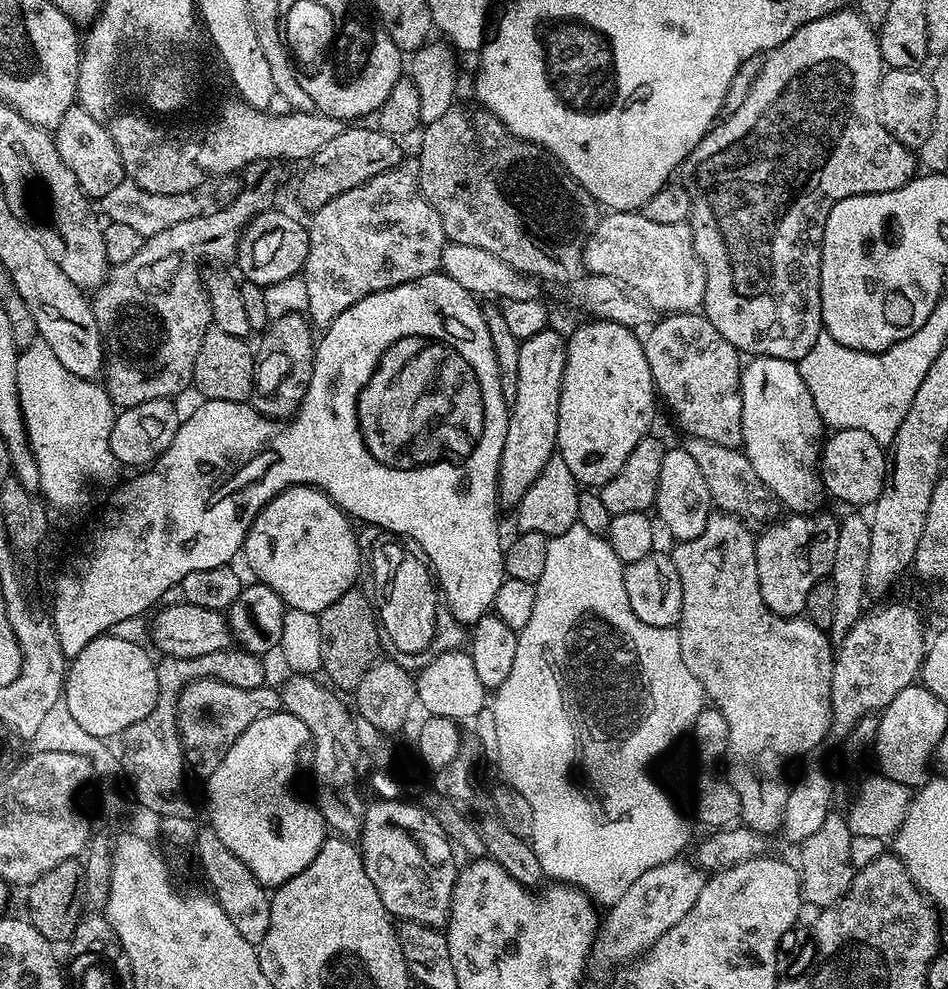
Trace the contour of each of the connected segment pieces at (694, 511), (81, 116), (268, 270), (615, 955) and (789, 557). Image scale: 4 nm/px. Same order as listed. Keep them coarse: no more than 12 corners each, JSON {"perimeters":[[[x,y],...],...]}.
{"perimeters":[[[683,446],[658,473],[657,521],[698,538],[714,514],[706,477]],[[73,106],[56,149],[89,198],[126,179],[101,117]],[[259,212],[234,263],[266,289],[303,273],[308,230],[284,212]],[[684,858],[646,870],[601,919],[595,959],[635,961],[698,902]],[[788,514],[756,536],[762,602],[796,618],[834,564],[841,521]]]}

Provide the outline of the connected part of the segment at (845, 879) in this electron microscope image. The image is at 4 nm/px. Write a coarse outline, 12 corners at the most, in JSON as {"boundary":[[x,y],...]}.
{"boundary":[[829,814],[799,845],[802,896],[831,908],[854,875],[854,837]]}

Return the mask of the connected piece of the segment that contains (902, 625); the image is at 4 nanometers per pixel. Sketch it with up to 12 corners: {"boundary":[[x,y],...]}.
{"boundary":[[861,615],[832,662],[831,735],[844,738],[920,675],[920,616]]}

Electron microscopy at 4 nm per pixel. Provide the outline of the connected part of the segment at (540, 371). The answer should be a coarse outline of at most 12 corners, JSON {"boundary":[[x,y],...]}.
{"boundary":[[565,337],[520,341],[500,459],[515,506],[556,452]]}

